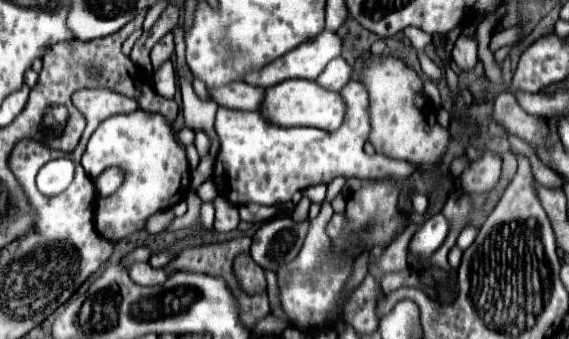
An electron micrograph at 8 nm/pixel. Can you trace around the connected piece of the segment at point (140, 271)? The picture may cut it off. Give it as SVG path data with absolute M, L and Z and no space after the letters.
M135 263L129 269L129 277L139 285L157 285L167 279L163 269L153 269L151 265L145 265L145 263Z

